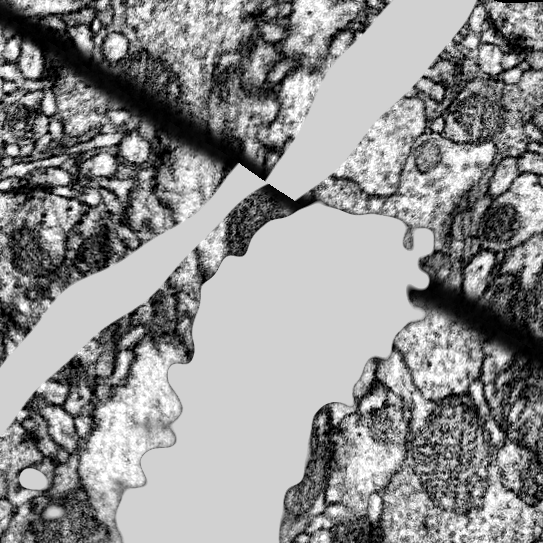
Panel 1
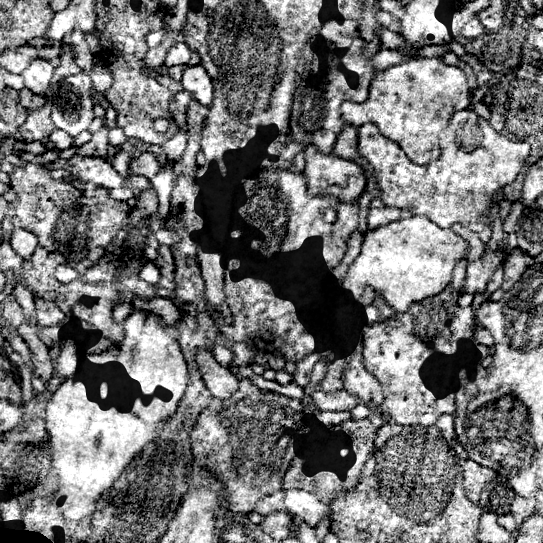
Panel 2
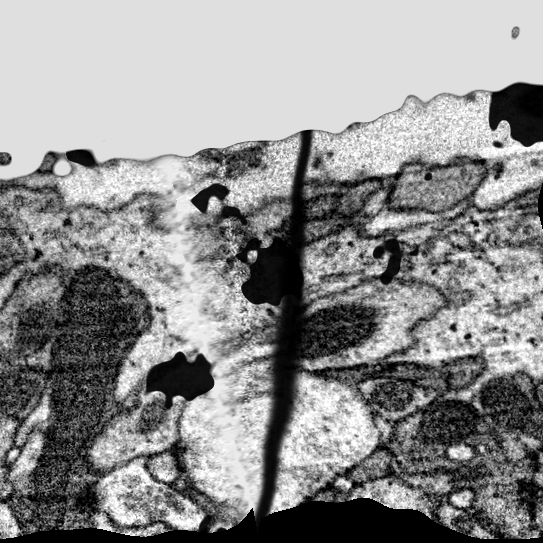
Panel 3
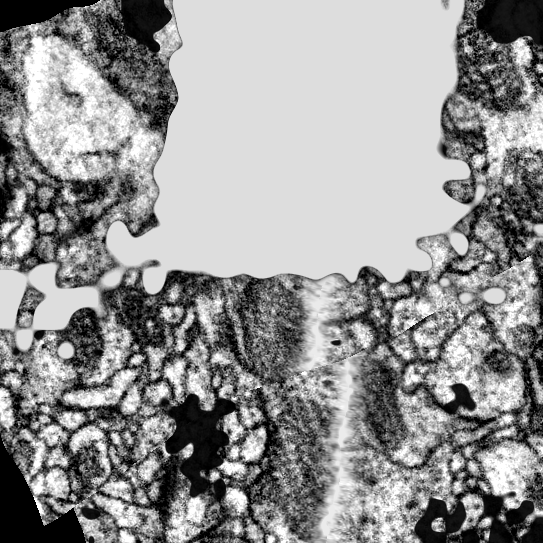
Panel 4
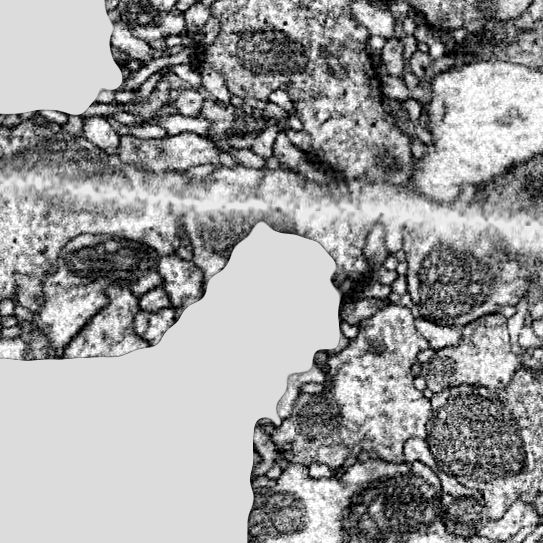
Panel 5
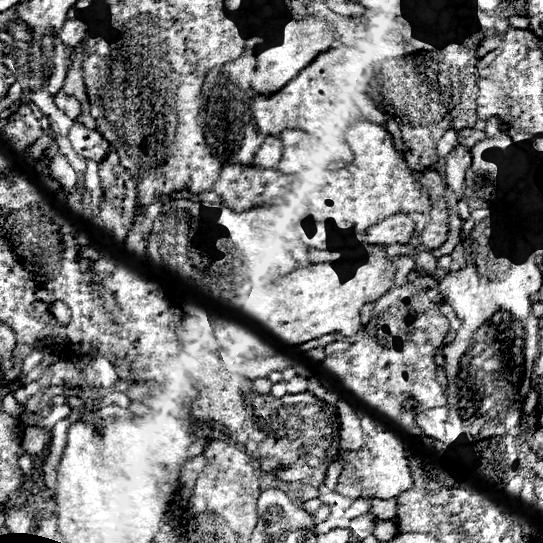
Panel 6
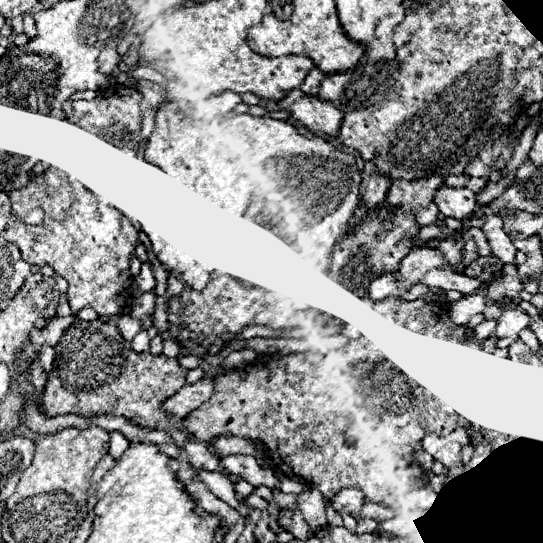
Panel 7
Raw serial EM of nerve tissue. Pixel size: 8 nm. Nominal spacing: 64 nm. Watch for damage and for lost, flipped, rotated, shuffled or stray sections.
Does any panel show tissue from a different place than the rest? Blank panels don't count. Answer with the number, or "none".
3

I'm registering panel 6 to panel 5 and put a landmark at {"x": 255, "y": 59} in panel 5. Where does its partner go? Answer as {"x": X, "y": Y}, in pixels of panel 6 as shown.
{"x": 41, "y": 232}

